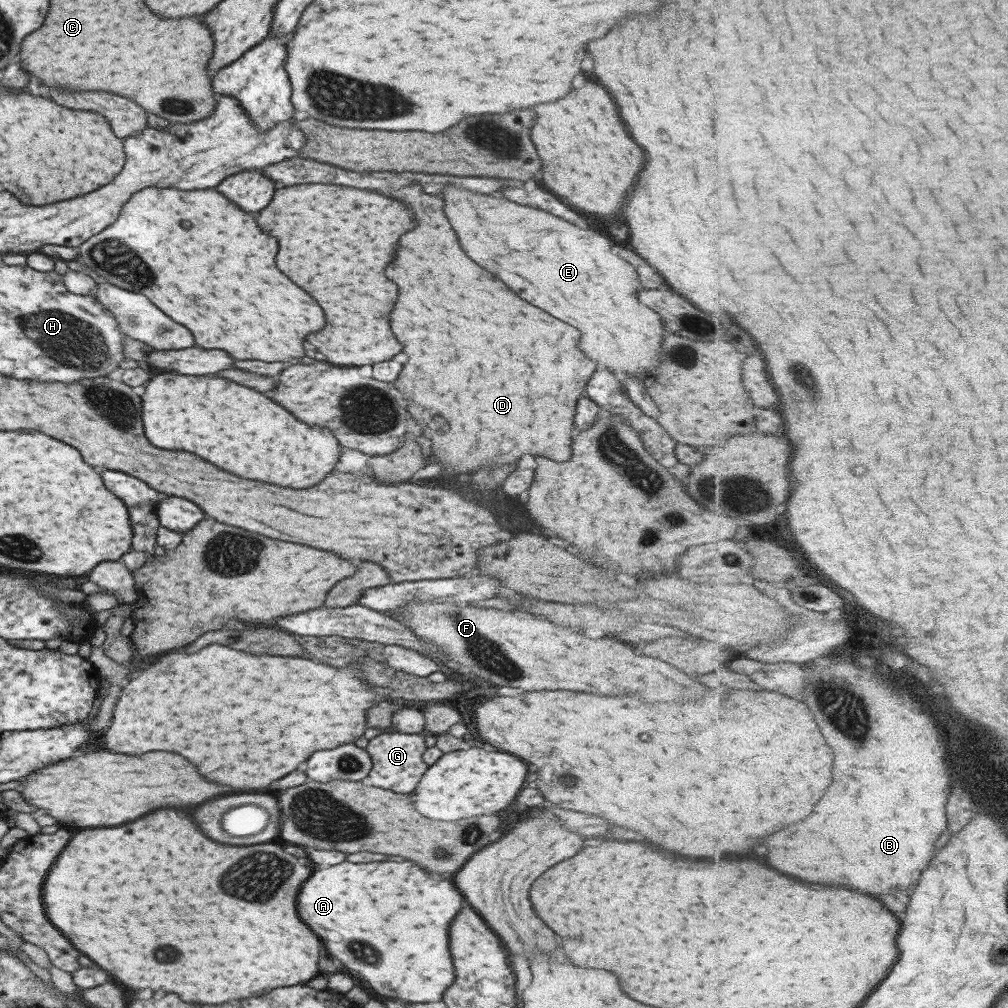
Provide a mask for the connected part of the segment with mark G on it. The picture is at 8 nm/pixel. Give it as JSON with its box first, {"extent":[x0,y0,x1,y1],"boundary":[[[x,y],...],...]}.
{"extent":[360,731,426,794],"boundary":[[[398,731],[381,733],[367,742],[365,752],[369,755],[371,768],[360,782],[375,788],[390,790],[397,794],[407,794],[415,788],[417,780],[425,772],[425,764],[421,762],[422,754],[426,749],[424,734],[405,734]]]}

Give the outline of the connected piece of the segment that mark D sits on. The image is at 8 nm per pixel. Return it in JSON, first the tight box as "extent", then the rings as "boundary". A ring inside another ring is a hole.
{"extent":[385,184,595,482],"boundary":[[[409,184],[405,188],[391,190],[389,196],[405,202],[413,210],[413,214],[417,218],[417,226],[419,226],[419,228],[413,228],[411,232],[407,232],[407,234],[403,234],[399,238],[399,248],[395,252],[395,258],[385,268],[385,276],[391,282],[395,282],[397,288],[399,288],[397,302],[395,302],[393,310],[391,310],[391,314],[389,314],[389,326],[391,326],[391,332],[395,334],[395,338],[403,344],[403,354],[407,356],[407,362],[403,364],[403,368],[401,368],[397,380],[395,380],[395,388],[403,394],[405,410],[417,420],[417,424],[421,426],[421,434],[431,444],[429,462],[425,462],[425,470],[417,470],[417,474],[413,474],[413,478],[433,478],[433,482],[441,482],[441,478],[457,478],[457,474],[465,474],[465,472],[481,468],[481,460],[487,462],[487,464],[505,464],[505,462],[519,460],[525,452],[535,454],[535,456],[545,456],[545,458],[555,460],[555,462],[569,460],[569,456],[571,456],[571,418],[573,418],[575,402],[581,396],[585,382],[589,380],[589,377],[595,371],[595,363],[592,360],[587,360],[577,350],[577,340],[579,340],[577,330],[573,330],[565,322],[555,320],[553,316],[545,314],[543,310],[537,310],[535,306],[523,302],[503,282],[493,278],[493,274],[485,272],[475,262],[471,262],[463,254],[463,250],[459,248],[455,232],[451,230],[445,214],[443,214],[443,202],[441,202],[443,198],[439,198],[441,195],[427,196],[418,184]],[[457,452],[467,452],[467,454],[473,452],[473,458],[457,458]],[[445,462],[453,464],[453,472],[451,474],[445,474]]]}

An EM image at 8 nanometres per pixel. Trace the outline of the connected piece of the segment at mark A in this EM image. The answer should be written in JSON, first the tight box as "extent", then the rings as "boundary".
{"extent":[297,862,461,1002],"boundary":[[[341,862],[315,870],[297,894],[299,918],[323,942],[325,950],[335,956],[347,970],[359,972],[361,978],[381,996],[409,1002],[437,1002],[443,990],[453,982],[453,966],[447,952],[447,928],[461,908],[461,896],[447,880],[435,880],[419,870],[413,862]]]}

